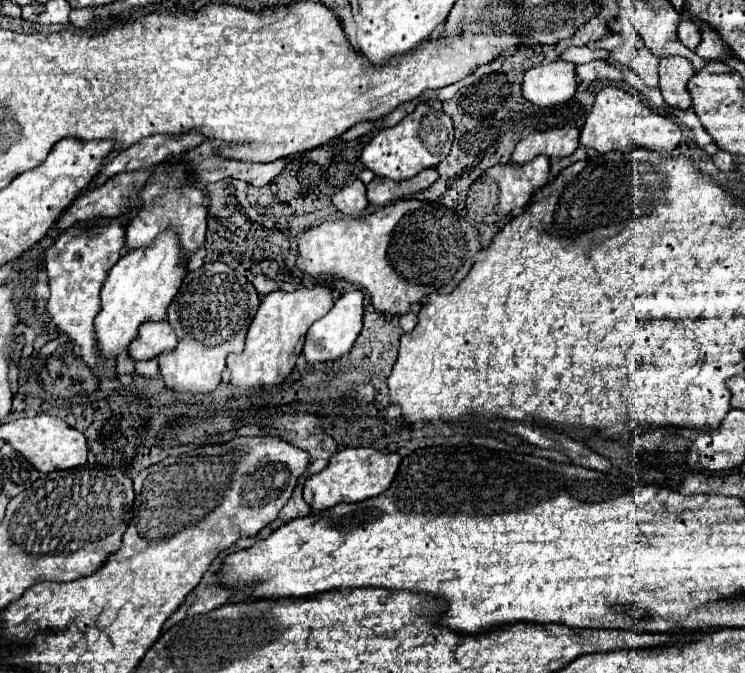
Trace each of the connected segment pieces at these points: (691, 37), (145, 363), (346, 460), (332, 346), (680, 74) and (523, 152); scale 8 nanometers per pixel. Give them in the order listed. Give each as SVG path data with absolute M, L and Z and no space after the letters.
M682 22L680 26L678 26L678 40L684 44L684 46L688 46L690 50L694 50L698 44L700 44L700 32L696 30L692 30L692 28L696 28L692 22Z
M142 360L136 362L136 374L144 376L144 378L154 378L158 374L158 360Z
M342 448L328 460L328 466L322 472L306 480L304 500L316 512L332 508L340 502L362 502L366 498L372 498L388 490L398 472L398 466L400 466L400 456L396 452L382 454L374 448Z
M360 288L350 290L346 294L342 294L334 306L330 308L330 312L326 316L322 316L320 320L316 320L306 334L306 342L304 342L304 356L306 362L326 362L326 360L336 360L342 354L346 354L352 344L356 342L360 330L362 330L362 314L364 314L364 294Z
M670 56L670 58L660 58L658 66L658 76L660 76L660 92L672 108L678 110L688 110L690 108L690 96L688 96L688 76L692 76L694 68L690 60L682 56Z
M574 126L552 128L546 132L530 134L516 144L512 162L524 164L540 154L546 154L548 158L566 158L578 148L578 136L580 130Z

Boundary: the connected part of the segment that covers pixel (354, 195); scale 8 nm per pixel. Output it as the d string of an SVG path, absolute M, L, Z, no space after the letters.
M354 180L352 184L344 186L340 192L334 194L332 202L340 212L344 212L348 216L360 216L364 212L364 208L368 206L364 182L362 180Z

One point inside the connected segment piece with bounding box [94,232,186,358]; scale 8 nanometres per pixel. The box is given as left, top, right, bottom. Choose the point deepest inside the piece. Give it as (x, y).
(140, 286)

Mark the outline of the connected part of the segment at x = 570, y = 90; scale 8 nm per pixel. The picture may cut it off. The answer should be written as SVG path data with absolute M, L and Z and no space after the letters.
M558 60L530 68L522 80L522 94L536 106L568 102L576 92L574 64Z

